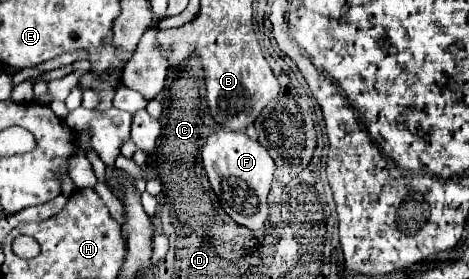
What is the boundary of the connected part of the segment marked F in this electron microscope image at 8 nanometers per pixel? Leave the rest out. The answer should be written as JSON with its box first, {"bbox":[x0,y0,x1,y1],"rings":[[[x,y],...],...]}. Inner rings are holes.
{"bbox":[201,130,275,230],"rings":[[[219,130],[207,138],[201,156],[203,156],[203,168],[209,176],[209,182],[223,210],[237,224],[249,230],[259,230],[269,214],[267,194],[271,190],[271,180],[275,170],[275,162],[269,156],[269,152],[259,142],[253,142],[245,132]]]}

